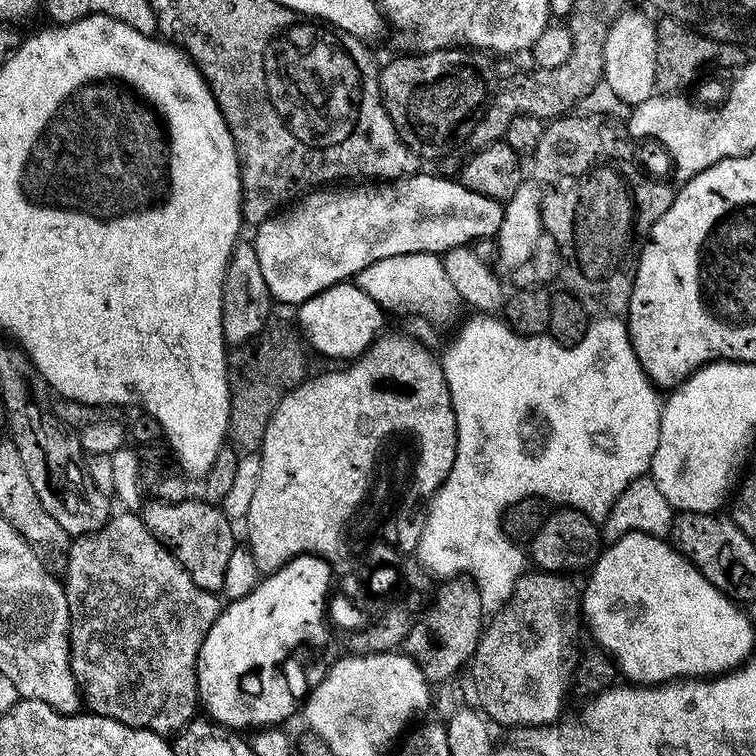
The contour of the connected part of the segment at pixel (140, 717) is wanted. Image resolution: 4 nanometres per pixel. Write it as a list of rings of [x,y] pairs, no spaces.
[[[124,510],[119,514],[113,515],[108,523],[103,524],[96,532],[75,537],[68,551],[68,567],[62,583],[68,599],[68,653],[72,677],[76,679],[83,703],[89,713],[114,718],[131,728],[145,728],[168,738],[181,732],[197,715],[200,691],[196,681],[196,663],[210,626],[214,626],[214,622],[220,617],[222,600],[219,600],[221,597],[217,593],[202,590],[192,581],[184,567],[156,541],[150,530],[146,530],[143,519],[135,511]]]

